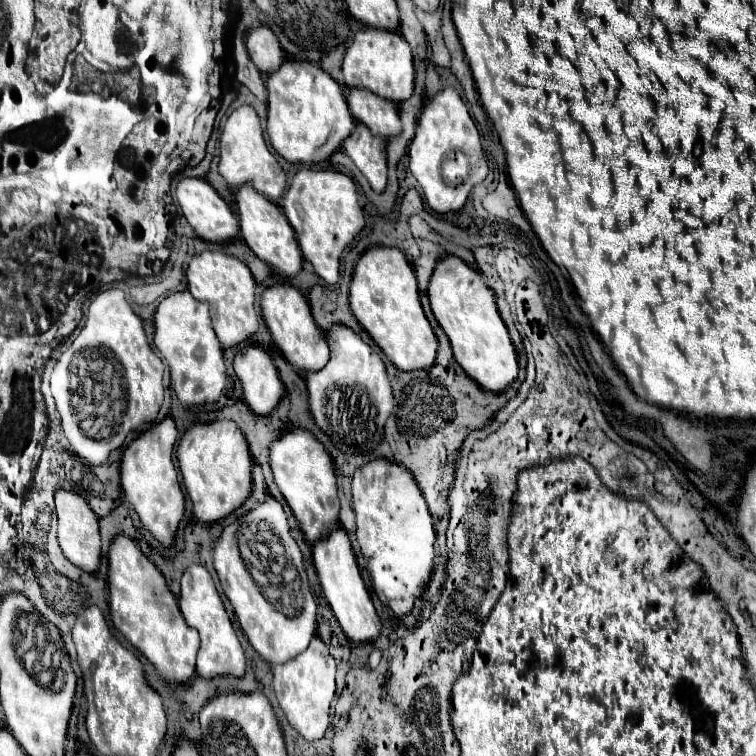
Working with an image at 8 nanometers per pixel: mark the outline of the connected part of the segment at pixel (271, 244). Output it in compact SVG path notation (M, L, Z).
M248 183L238 189L236 205L238 205L238 217L240 217L240 233L242 233L242 239L248 243L248 247L262 261L266 261L272 269L280 271L282 275L290 275L290 277L296 275L302 267L302 253L296 243L296 235L286 215L282 213L282 209L276 203L268 201L264 195L260 195L254 187L248 187Z

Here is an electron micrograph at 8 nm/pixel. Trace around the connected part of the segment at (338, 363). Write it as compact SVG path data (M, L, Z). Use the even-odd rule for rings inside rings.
M336 323L326 331L326 343L330 347L330 361L320 371L306 373L314 421L340 451L352 455L374 451L384 437L384 423L394 407L384 361L356 331L352 331L352 327L344 327L342 323Z

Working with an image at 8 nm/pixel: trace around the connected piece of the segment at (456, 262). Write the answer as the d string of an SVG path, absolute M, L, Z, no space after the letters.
M448 255L448 259L440 259L440 263L436 263L428 297L434 317L448 335L454 359L460 367L486 391L504 391L518 375L516 349L498 313L496 293L486 285L484 275L478 269L468 267L462 259L456 259L456 255Z

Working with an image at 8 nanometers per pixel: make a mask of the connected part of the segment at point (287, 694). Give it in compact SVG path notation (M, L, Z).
M314 635L310 647L288 663L272 665L274 691L288 723L308 741L324 737L330 721L330 703L336 693L336 663L328 645Z

